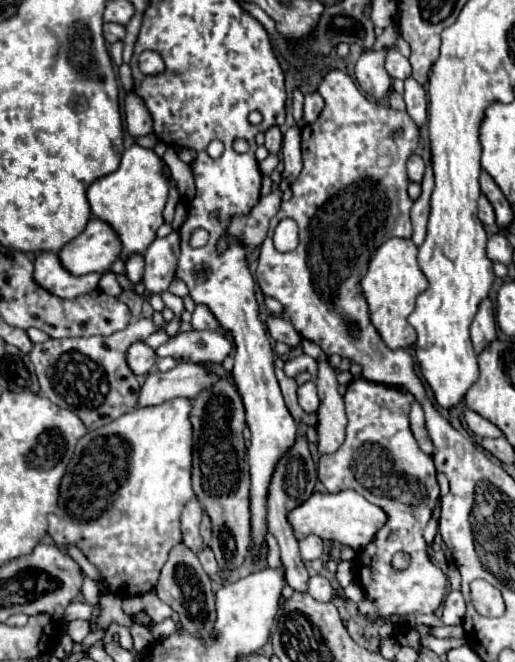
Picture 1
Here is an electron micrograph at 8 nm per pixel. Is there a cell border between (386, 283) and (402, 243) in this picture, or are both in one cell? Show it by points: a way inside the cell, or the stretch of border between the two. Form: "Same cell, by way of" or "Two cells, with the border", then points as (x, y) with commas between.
Same cell, by way of (387, 282), (386, 258)

